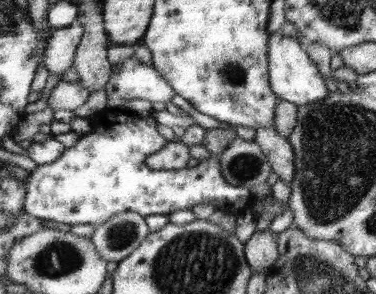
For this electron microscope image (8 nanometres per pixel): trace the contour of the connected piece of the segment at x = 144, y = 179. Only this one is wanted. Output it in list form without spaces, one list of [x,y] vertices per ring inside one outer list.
[[[112,110],[105,123],[105,131],[101,127],[92,127],[86,135],[77,139],[75,147],[69,147],[57,161],[39,165],[25,180],[25,199],[23,209],[33,218],[51,220],[67,225],[103,224],[111,216],[127,210],[137,212],[143,217],[147,215],[168,215],[179,209],[193,209],[195,205],[209,203],[215,210],[223,210],[237,215],[243,209],[252,207],[255,196],[246,187],[227,183],[221,175],[221,164],[217,156],[209,160],[201,160],[193,168],[176,170],[157,170],[149,167],[146,159],[163,149],[167,141],[157,129],[157,121],[152,116],[137,116],[122,110]]]

